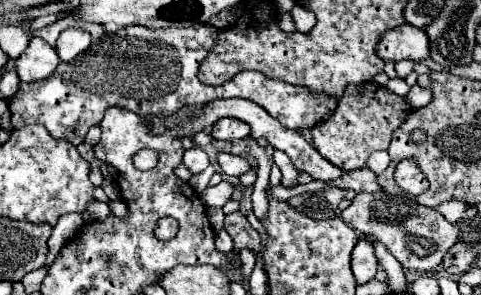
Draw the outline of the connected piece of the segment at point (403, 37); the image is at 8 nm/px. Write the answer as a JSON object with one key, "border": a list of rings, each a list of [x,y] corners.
{"border":[[[400,24],[392,30],[386,30],[386,34],[380,36],[376,50],[378,50],[376,56],[384,62],[398,62],[398,60],[422,62],[430,58],[426,32],[410,24]]]}

